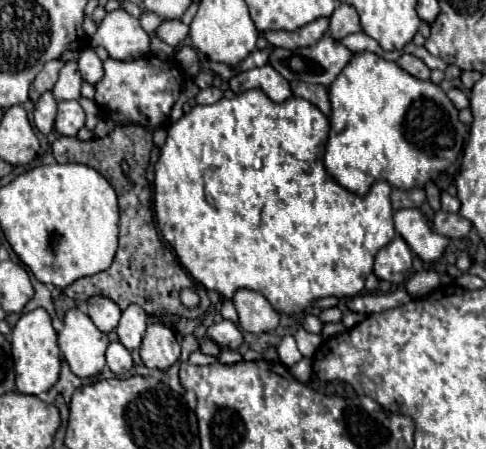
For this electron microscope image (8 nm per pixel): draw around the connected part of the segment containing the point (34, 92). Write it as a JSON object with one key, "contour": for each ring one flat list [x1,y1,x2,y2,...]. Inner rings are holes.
{"contour":[[51,60,51,62,47,62,47,66,43,66,43,70,37,74,37,78,33,80,29,89,29,98,33,102,37,102,43,92,47,92,55,86,61,66,63,66,61,60]]}

